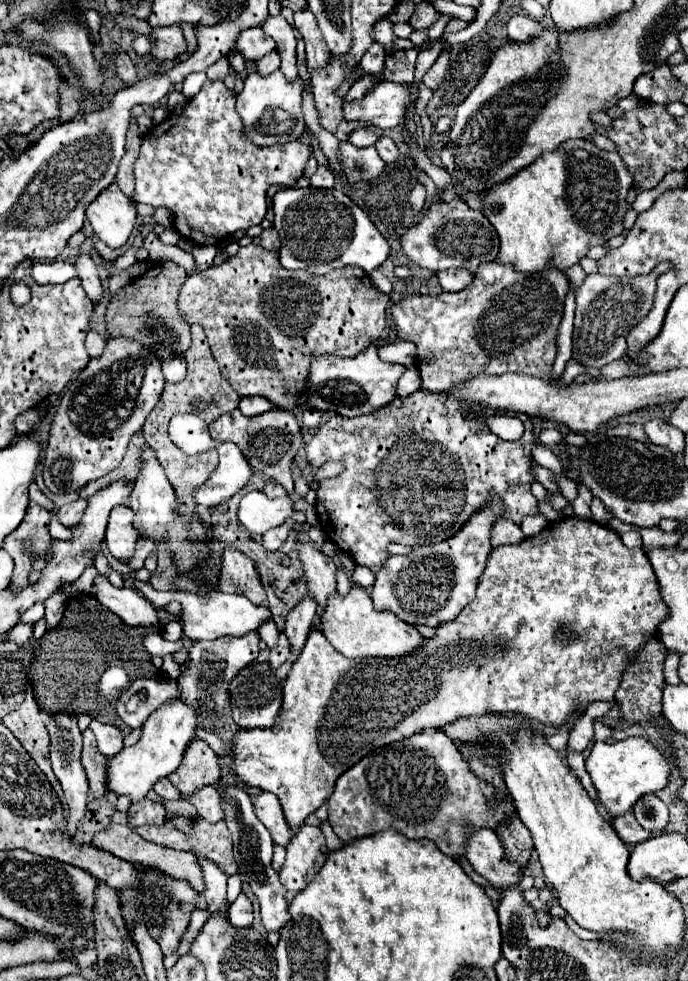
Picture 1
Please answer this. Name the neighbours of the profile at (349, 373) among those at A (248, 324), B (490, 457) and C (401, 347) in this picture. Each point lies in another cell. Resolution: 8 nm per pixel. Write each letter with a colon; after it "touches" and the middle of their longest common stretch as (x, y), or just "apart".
A: touches (309, 367)
B: touches (367, 413)
C: touches (391, 363)

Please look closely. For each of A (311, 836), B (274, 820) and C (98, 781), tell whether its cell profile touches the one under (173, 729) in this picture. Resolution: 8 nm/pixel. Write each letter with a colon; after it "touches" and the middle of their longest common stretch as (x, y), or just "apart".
A: apart
B: apart
C: touches (105, 776)

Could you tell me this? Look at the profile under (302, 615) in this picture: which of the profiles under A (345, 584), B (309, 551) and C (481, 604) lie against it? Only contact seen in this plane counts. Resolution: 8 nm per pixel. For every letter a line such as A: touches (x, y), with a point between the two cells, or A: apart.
A: apart
B: touches (314, 601)
C: touches (306, 640)

